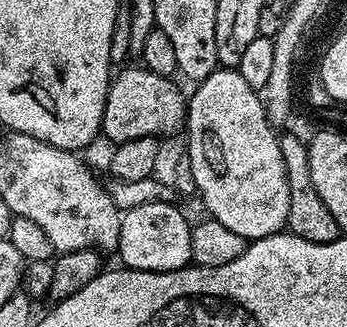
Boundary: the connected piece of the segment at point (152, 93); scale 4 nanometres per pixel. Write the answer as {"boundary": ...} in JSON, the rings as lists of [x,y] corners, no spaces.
{"boundary":[[[125,66],[121,72],[112,77],[107,94],[107,102],[103,110],[101,130],[104,139],[113,140],[114,145],[122,144],[144,136],[164,137],[178,131],[187,120],[187,96],[173,85],[168,76],[160,76],[149,72],[144,66],[129,68]]]}

